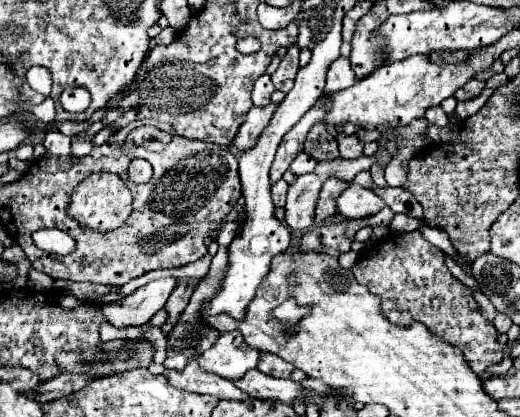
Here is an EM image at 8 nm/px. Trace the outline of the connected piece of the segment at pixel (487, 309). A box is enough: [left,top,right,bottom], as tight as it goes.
[473,291,495,321]

